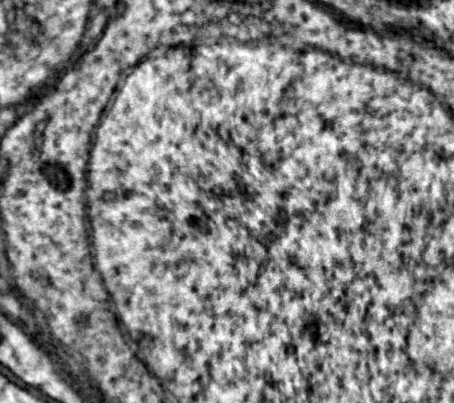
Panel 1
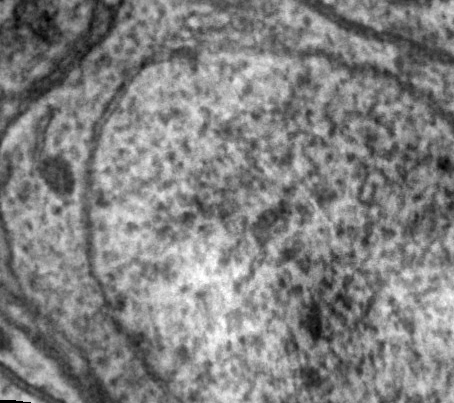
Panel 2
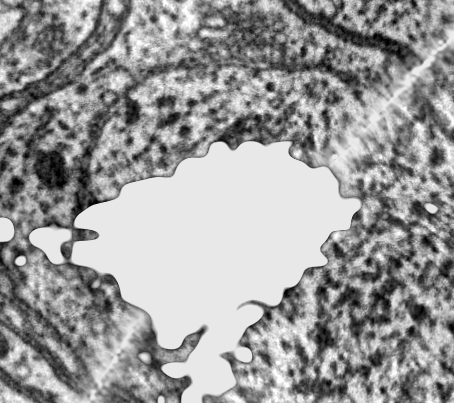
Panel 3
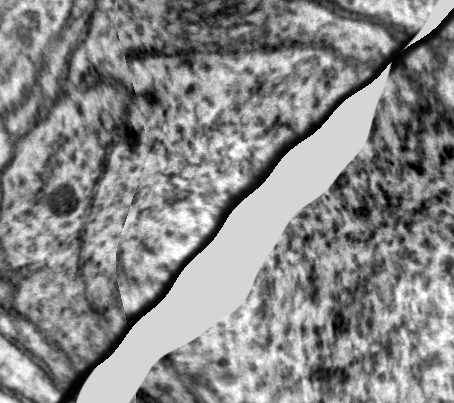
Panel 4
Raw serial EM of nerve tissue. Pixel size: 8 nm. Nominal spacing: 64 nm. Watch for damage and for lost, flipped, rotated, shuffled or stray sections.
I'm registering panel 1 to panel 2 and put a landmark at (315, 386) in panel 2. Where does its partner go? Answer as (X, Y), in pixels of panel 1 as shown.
(313, 390)

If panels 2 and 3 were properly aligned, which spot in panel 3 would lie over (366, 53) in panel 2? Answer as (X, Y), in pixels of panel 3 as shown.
(360, 59)

